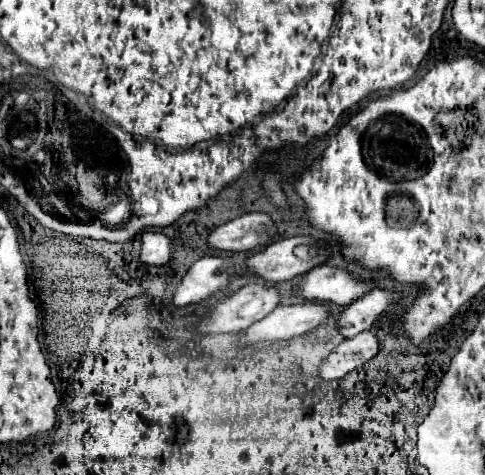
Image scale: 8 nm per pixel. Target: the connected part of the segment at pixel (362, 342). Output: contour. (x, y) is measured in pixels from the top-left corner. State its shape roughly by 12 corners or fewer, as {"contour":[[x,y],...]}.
{"contour":[[374,332],[344,340],[322,364],[324,380],[338,380],[380,350]]}

